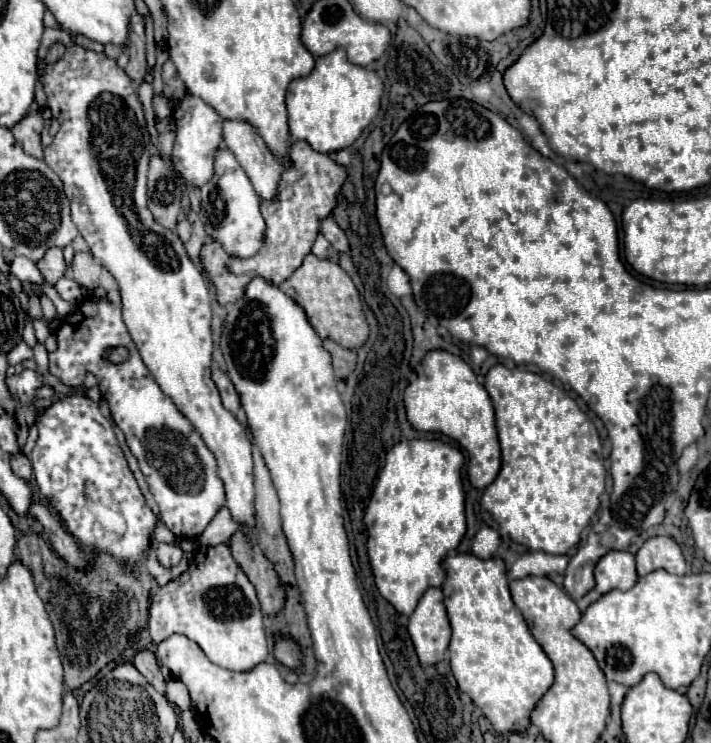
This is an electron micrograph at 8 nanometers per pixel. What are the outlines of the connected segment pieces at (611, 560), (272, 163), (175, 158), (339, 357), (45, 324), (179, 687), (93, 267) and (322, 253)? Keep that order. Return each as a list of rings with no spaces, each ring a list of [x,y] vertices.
[[[610,551],[602,555],[594,567],[594,589],[608,593],[612,589],[630,589],[638,581],[634,555],[628,551]]]
[[[226,119],[224,143],[236,155],[256,193],[262,199],[272,199],[284,165],[278,161],[278,157],[274,157],[274,153],[270,153],[268,145],[262,141],[262,137],[258,137],[258,131],[246,121]]]
[[[186,95],[184,103],[174,109],[172,119],[176,121],[176,141],[174,141],[174,151],[172,151],[172,165],[186,181],[190,181],[194,187],[200,187],[214,173],[214,153],[222,141],[222,121],[224,119],[202,99],[190,97],[190,95]]]
[[[324,339],[324,349],[332,355],[332,365],[334,365],[336,377],[346,379],[346,377],[354,371],[354,365],[356,365],[356,351],[344,349],[342,345],[338,345],[338,343],[330,341],[330,339]]]
[[[54,317],[52,321],[48,321],[48,319],[38,319],[38,321],[34,321],[34,331],[36,331],[36,339],[40,341],[40,343],[44,343],[44,339],[50,335],[50,325],[54,323],[54,321],[58,321],[58,317]]]
[[[178,679],[166,681],[166,693],[164,695],[180,711],[188,711],[190,709],[190,695],[188,695],[188,689],[186,689],[186,685],[182,681],[178,681]]]
[[[76,251],[74,263],[72,263],[72,275],[74,275],[74,279],[76,279],[82,287],[86,287],[88,291],[96,289],[96,287],[98,287],[100,269],[102,269],[102,265],[100,265],[90,253]]]
[[[318,233],[318,237],[316,237],[314,247],[312,247],[312,253],[318,255],[320,259],[328,259],[328,257],[330,257],[330,253],[332,253],[332,245],[328,243],[328,239],[326,239],[322,233]]]

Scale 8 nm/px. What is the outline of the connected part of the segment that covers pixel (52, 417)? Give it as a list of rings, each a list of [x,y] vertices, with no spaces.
[[[64,397],[46,409],[38,423],[40,437],[30,453],[40,493],[50,499],[64,527],[88,547],[136,565],[154,533],[156,517],[128,469],[112,425],[88,397]]]

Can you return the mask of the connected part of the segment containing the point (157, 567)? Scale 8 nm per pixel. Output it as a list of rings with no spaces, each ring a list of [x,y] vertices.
[[[155,539],[151,540],[148,549],[145,551],[145,565],[160,586],[166,585],[166,583],[176,579],[183,572],[188,569],[191,560],[194,558],[194,553],[184,553],[182,560],[176,565],[176,567],[165,568],[158,562],[155,554],[155,550],[158,546],[158,542]]]

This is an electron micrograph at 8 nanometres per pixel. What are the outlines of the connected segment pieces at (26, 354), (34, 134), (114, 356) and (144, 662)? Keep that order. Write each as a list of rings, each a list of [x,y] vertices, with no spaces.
[[[20,341],[16,347],[10,349],[10,353],[8,353],[8,363],[10,363],[10,365],[18,365],[18,363],[22,363],[22,361],[26,361],[26,359],[32,359],[32,349],[30,349],[24,341]]]
[[[40,107],[38,111],[30,111],[26,117],[22,117],[22,121],[18,121],[18,125],[14,125],[14,129],[10,131],[28,155],[42,159],[42,147],[40,147],[42,129],[44,129],[44,109]]]
[[[120,345],[120,347],[110,347],[110,349],[106,349],[104,357],[106,357],[106,361],[110,361],[110,363],[124,363],[130,355],[128,355],[128,349]]]
[[[142,649],[134,655],[132,663],[158,693],[164,693],[164,677],[160,673],[160,667],[158,667],[158,661],[156,661],[154,653],[150,653],[148,649]]]

